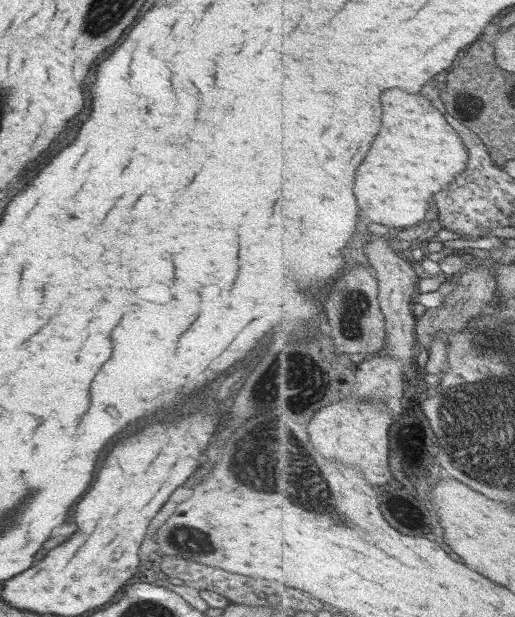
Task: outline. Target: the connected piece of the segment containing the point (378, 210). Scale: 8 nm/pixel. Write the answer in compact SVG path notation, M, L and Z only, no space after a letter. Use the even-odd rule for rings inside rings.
M402 90L384 92L386 128L374 140L366 164L358 170L358 202L362 210L378 224L392 228L418 225L428 214L430 200L466 170L468 150L460 134L446 122L444 114L424 96Z

